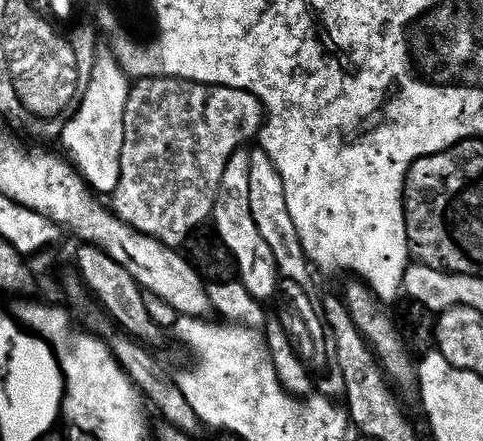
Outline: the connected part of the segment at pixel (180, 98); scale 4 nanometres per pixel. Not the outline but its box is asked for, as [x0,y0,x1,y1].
[108,74,264,248]

